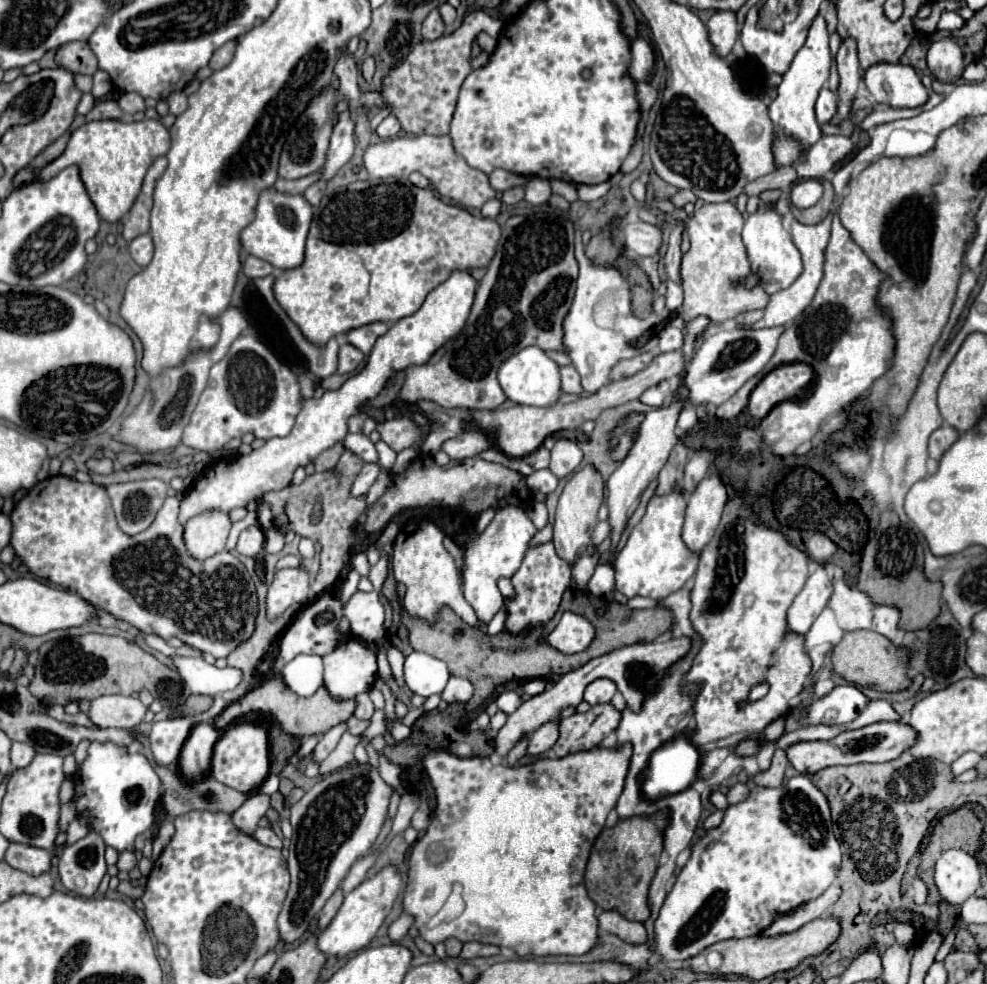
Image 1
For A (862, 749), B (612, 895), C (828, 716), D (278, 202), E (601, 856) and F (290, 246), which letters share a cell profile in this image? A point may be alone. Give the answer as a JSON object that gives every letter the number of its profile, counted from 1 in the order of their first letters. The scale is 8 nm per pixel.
{"A":1,"B":2,"C":3,"D":4,"E":2,"F":4}

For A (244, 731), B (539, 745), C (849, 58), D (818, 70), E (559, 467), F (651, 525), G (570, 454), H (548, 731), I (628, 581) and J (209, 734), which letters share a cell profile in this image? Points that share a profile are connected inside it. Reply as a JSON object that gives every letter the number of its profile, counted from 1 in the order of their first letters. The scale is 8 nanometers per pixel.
{"A":1,"B":2,"C":3,"D":4,"E":5,"F":6,"G":5,"H":2,"I":6,"J":7}

